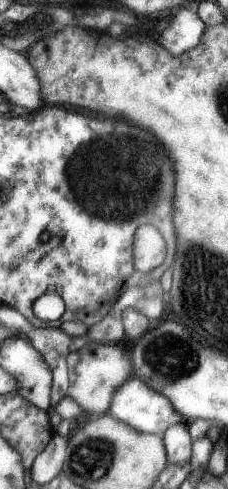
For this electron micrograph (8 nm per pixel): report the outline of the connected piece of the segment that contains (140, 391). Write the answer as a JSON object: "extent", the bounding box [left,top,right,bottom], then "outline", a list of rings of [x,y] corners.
{"extent":[107,378,185,437],"outline":[[[129,378],[113,396],[112,403],[107,413],[112,414],[119,421],[124,421],[135,429],[148,434],[160,434],[162,437],[172,425],[185,423],[185,417],[179,413],[172,404],[172,401],[160,391],[149,387],[142,379]]]}

